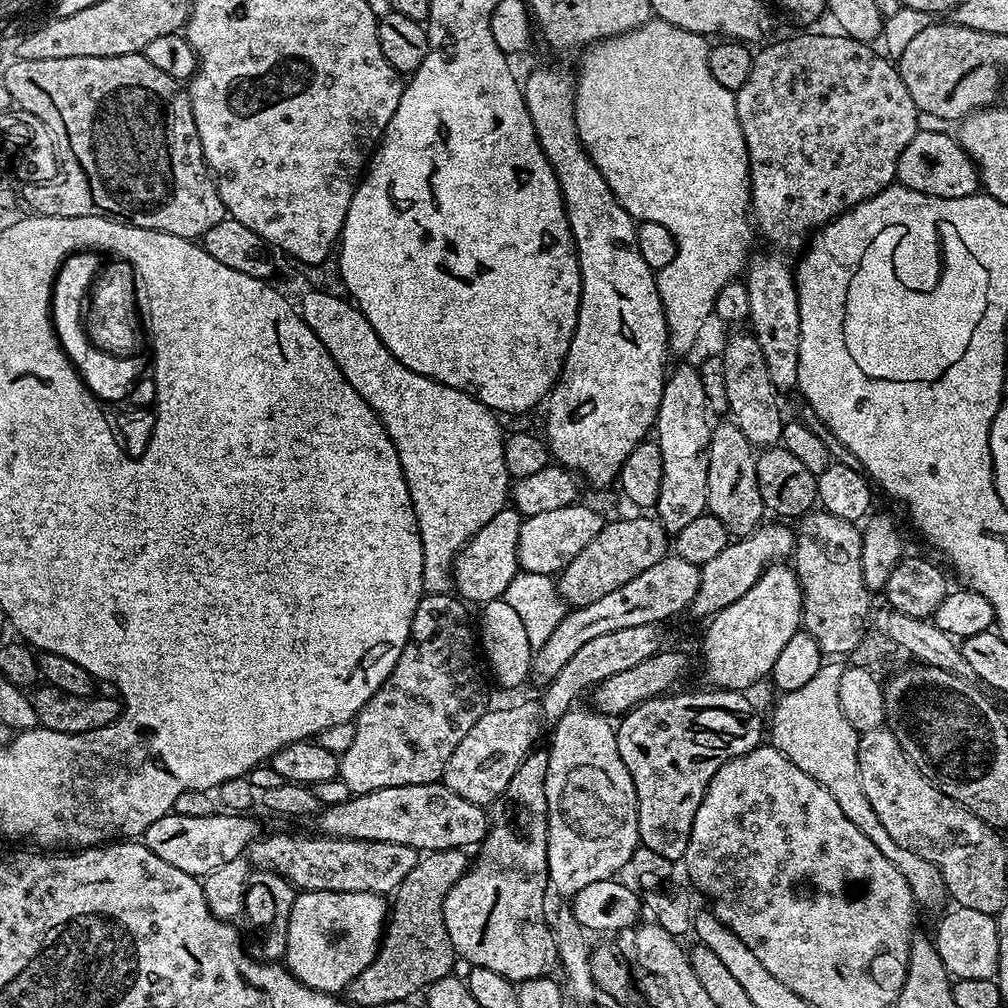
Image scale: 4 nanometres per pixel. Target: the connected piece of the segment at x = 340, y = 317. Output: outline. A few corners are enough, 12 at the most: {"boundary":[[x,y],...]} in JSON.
{"boundary":[[351,299],[298,300],[398,450],[423,591],[510,500],[497,413],[426,378]]}

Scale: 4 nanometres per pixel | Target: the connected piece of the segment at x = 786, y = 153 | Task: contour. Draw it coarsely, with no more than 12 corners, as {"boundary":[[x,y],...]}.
{"boundary":[[843,34],[765,43],[734,94],[750,332],[798,385],[791,252],[896,180],[899,67]]}

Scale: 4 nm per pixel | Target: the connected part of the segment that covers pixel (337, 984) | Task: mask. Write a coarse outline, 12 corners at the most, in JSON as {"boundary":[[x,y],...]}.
{"boundary":[[300,892],[283,963],[340,994],[375,958],[379,892]]}

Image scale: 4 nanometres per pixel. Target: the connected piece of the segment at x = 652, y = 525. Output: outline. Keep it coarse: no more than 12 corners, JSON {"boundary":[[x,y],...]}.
{"boundary":[[648,514],[611,520],[558,573],[572,608],[626,586],[669,551]]}

